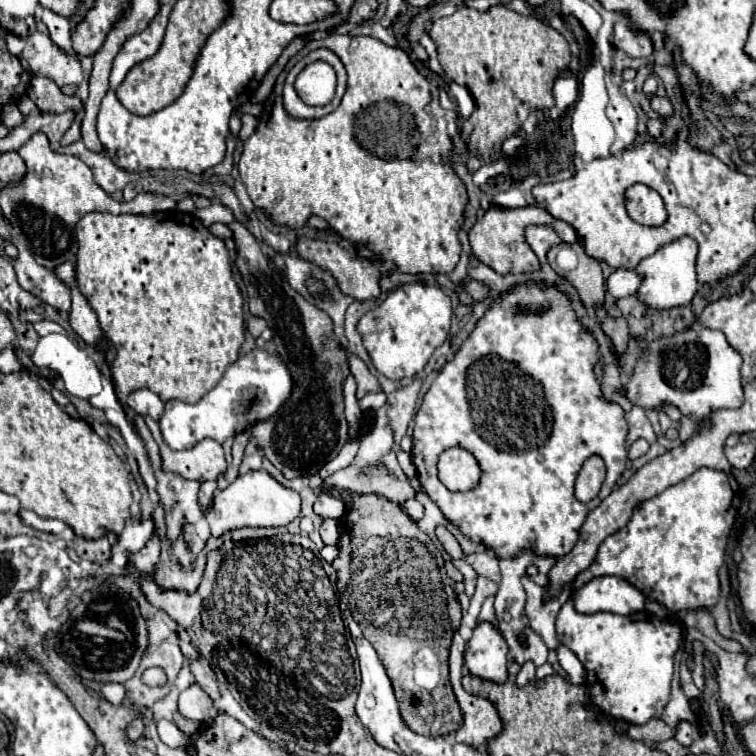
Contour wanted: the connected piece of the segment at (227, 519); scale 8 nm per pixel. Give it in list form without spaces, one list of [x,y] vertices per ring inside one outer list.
[[[252,470],[248,474],[238,476],[226,490],[220,490],[214,496],[214,506],[208,512],[206,520],[212,528],[212,536],[220,538],[228,530],[238,528],[278,528],[286,526],[300,516],[300,496],[294,490],[278,484],[268,472]]]

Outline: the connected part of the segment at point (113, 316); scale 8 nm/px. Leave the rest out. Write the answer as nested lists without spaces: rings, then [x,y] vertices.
[[[92,212],[86,214],[78,224],[76,224],[76,238],[78,238],[78,266],[76,266],[76,276],[78,276],[78,286],[80,292],[86,296],[88,304],[96,312],[100,326],[106,334],[106,338],[112,342],[116,348],[116,360],[112,362],[112,378],[114,384],[120,392],[120,398],[126,398],[134,390],[148,388],[154,394],[158,394],[162,400],[172,400],[172,398],[182,398],[186,402],[198,402],[204,394],[208,394],[222,378],[226,368],[236,362],[240,346],[244,342],[244,318],[242,318],[242,294],[232,278],[232,268],[228,260],[228,250],[220,238],[208,232],[208,228],[188,212],[156,212],[150,216],[144,214],[108,214],[108,212]]]

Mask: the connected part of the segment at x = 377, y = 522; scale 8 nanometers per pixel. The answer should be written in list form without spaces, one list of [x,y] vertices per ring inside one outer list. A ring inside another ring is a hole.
[[[364,494],[364,496],[354,496],[350,500],[350,512],[346,512],[340,518],[338,548],[340,548],[340,554],[332,562],[332,566],[338,574],[336,582],[338,582],[340,594],[348,600],[348,608],[354,618],[368,618],[366,622],[362,622],[364,638],[372,642],[374,650],[378,652],[388,672],[388,678],[392,680],[406,726],[424,736],[430,736],[434,732],[456,732],[462,726],[462,712],[448,680],[448,650],[452,644],[452,636],[460,626],[462,608],[454,592],[456,582],[448,578],[444,570],[444,560],[438,554],[434,542],[428,538],[428,534],[424,534],[416,526],[416,522],[410,520],[410,516],[396,502],[390,502],[376,494]],[[424,636],[426,636],[426,646],[430,646],[440,656],[442,678],[432,692],[414,686],[414,680],[412,680],[412,656],[422,648]]]

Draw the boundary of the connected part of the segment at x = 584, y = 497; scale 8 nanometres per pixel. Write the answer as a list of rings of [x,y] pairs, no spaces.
[[[600,456],[588,458],[576,478],[576,498],[580,502],[590,502],[592,498],[596,498],[604,478],[606,478],[604,460]]]

